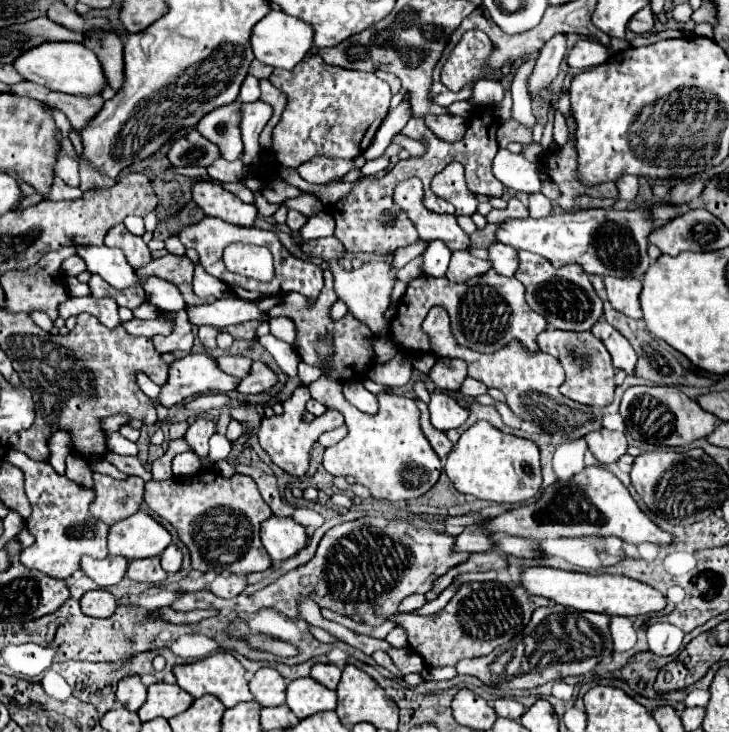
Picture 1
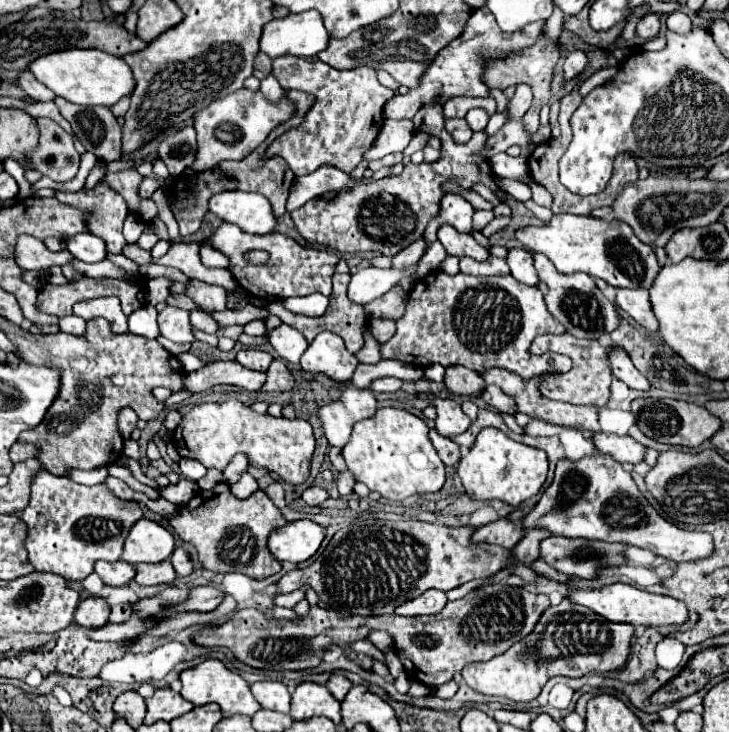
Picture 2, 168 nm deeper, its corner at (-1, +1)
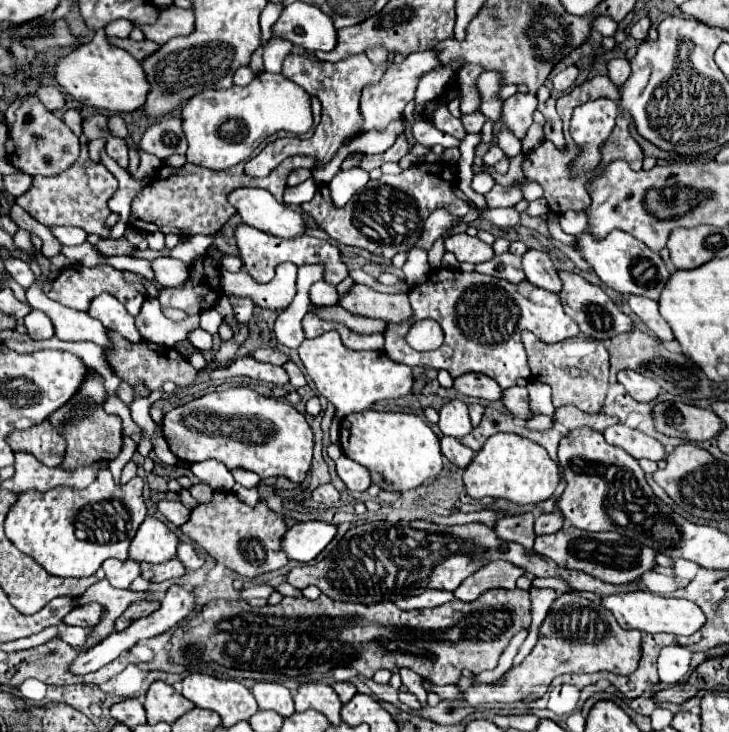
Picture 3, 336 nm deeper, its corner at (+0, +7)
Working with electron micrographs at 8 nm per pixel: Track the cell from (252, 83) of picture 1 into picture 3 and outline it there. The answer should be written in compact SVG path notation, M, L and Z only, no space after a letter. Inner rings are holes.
M241 67L241 69L237 69L237 73L233 75L233 83L235 83L235 85L249 85L253 77L255 77L255 73L253 73L249 67Z

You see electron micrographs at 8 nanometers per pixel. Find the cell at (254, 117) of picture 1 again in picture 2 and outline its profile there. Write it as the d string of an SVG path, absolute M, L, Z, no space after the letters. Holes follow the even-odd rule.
M268 75L266 79L262 79L260 91L262 91L262 95L266 95L266 99L272 101L272 103L278 103L278 99L284 97L284 89L278 85L278 81L276 81L272 75Z

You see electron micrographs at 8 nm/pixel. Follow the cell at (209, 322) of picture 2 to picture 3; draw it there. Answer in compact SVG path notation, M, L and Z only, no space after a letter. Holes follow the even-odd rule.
M147 298L139 315L135 317L135 325L147 341L165 347L175 347L177 343L185 341L193 329L199 327L199 315L191 315L183 321L172 321L162 313L157 298Z

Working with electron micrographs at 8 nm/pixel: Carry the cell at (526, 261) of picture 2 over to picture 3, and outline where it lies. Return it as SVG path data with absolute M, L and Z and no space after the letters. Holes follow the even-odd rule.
M529 249L523 255L523 271L525 271L529 283L533 283L541 289L553 291L553 293L561 293L561 277L559 277L557 269L553 267L549 253Z

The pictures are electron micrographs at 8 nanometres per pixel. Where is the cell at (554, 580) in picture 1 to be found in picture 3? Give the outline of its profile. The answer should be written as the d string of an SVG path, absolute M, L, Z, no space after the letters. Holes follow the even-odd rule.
M633 591L633 593L619 593L609 595L603 599L603 607L607 607L617 623L623 629L639 629L645 633L671 633L671 635L693 635L699 631L707 617L705 613L689 599L675 599L675 597L661 597L649 591Z

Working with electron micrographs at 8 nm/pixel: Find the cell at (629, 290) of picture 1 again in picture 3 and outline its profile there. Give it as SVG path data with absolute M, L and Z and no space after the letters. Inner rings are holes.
M631 295L629 297L629 307L633 309L633 313L661 339L661 341L673 341L673 331L667 325L667 321L659 315L659 305L657 301L651 301L647 297L639 297L639 295Z

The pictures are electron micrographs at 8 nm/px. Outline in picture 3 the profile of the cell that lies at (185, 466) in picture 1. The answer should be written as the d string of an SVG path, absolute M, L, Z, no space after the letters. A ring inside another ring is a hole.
M209 459L209 461L201 461L201 463L191 463L189 465L193 475L207 483L213 491L231 491L235 485L235 479L231 475L231 471L217 459Z

